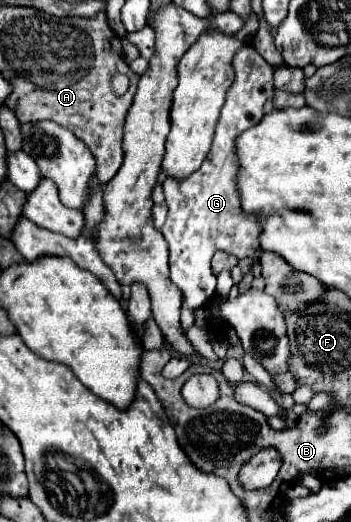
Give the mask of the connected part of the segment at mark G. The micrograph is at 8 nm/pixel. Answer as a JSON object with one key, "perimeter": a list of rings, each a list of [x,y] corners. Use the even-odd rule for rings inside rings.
{"perimeter":[[[244,46],[236,52],[234,60],[234,82],[226,92],[226,102],[220,112],[216,126],[216,136],[206,156],[206,162],[182,182],[166,178],[162,184],[168,218],[162,226],[162,234],[170,246],[170,280],[182,290],[180,326],[186,332],[194,324],[194,310],[206,304],[216,288],[216,276],[210,270],[210,258],[216,250],[234,254],[236,258],[254,258],[258,254],[258,222],[256,218],[246,218],[238,206],[238,192],[234,186],[236,178],[236,154],[234,138],[264,114],[264,102],[274,94],[274,68],[252,48]]]}

